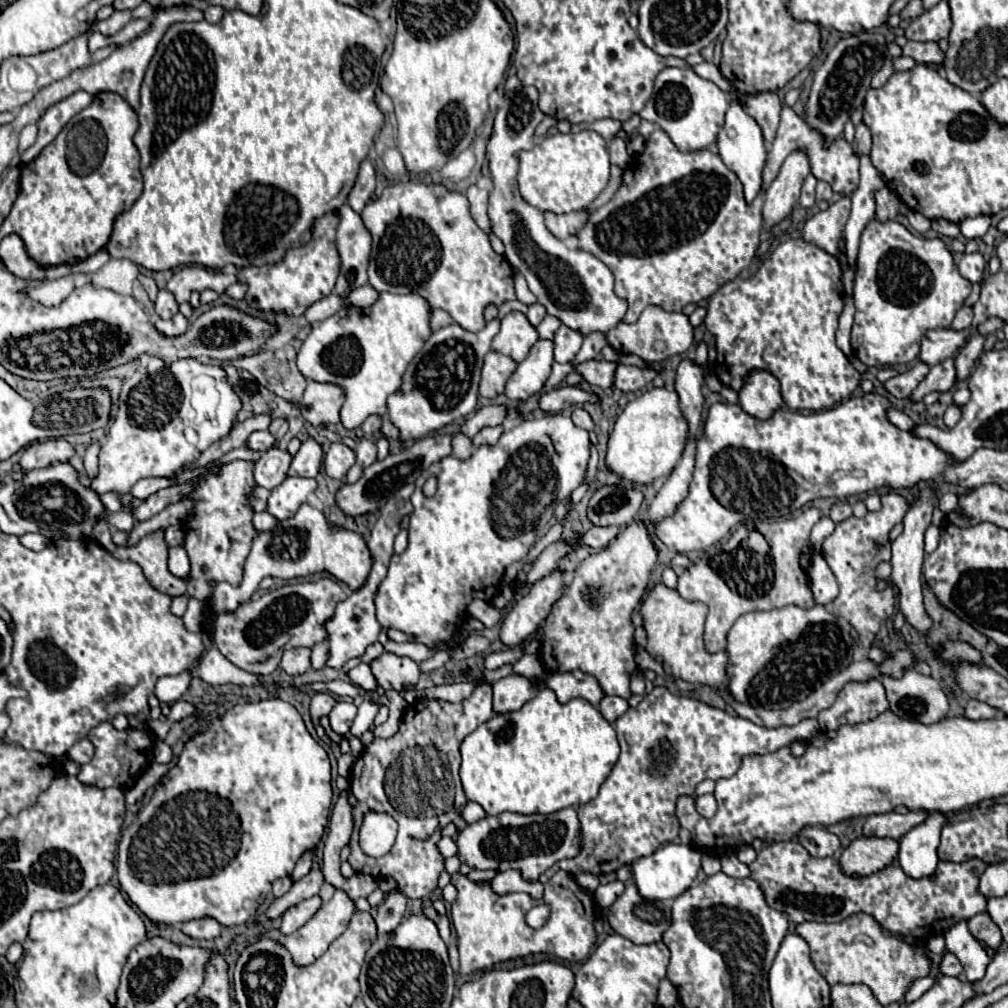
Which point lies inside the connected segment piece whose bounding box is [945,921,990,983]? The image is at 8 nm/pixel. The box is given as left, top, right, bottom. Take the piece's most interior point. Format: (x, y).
(960, 942)

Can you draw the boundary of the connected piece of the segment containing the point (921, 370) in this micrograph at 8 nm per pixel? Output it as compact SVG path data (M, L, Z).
M917 363L917 367L913 367L911 371L905 371L897 377L885 381L883 385L891 395L895 395L899 399L909 399L909 395L913 393L913 387L917 387L921 383L921 379L925 379L927 371L929 371L929 367L925 363L923 363L923 367L919 367L919 363Z

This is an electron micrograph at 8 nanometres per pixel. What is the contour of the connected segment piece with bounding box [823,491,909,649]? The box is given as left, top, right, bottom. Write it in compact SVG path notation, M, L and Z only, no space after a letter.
M889 491L881 495L881 509L869 511L865 517L849 517L835 525L835 531L823 541L823 557L829 563L831 571L835 573L841 593L833 601L833 613L837 617L847 619L855 631L859 633L859 641L865 649L869 649L881 629L881 625L891 619L897 611L897 597L895 587L889 585L883 591L877 589L877 575L875 569L879 563L891 559L891 541L889 531L893 525L901 523L905 513L909 509L909 503L903 495Z

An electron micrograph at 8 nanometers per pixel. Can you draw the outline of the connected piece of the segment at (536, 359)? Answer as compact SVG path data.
M537 341L529 355L517 363L517 369L505 383L503 395L511 401L521 401L527 399L529 395L537 393L545 379L551 373L553 365L553 343L551 341Z

